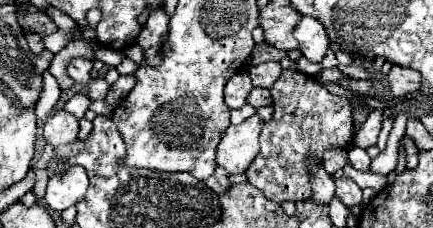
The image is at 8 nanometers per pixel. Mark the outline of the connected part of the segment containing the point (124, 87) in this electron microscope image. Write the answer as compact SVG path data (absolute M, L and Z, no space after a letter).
M119 76L119 80L111 86L105 102L115 106L121 100L121 96L127 96L133 90L133 86L135 86L135 76Z

